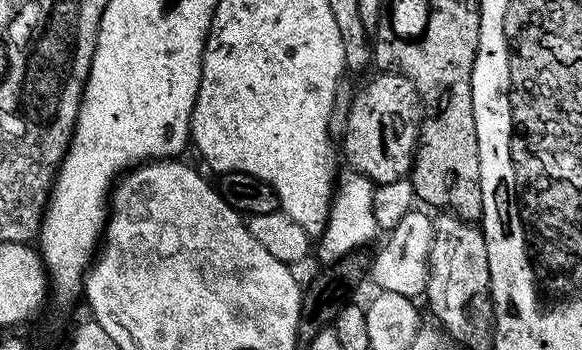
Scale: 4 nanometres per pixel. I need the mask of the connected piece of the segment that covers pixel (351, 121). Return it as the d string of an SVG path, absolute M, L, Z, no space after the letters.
M380 71L379 76L375 76L355 97L351 100L351 109L347 112L347 125L343 128L343 148L341 144L341 156L348 160L347 164L350 165L352 169L359 172L363 176L367 176L368 179L375 185L381 185L385 182L397 182L398 180L404 179L411 171L411 165L415 162L415 150L419 144L419 125L422 124L424 114L423 105L419 103L419 91L413 86L413 82L409 82L409 78L405 78L401 74L396 72L385 72Z

